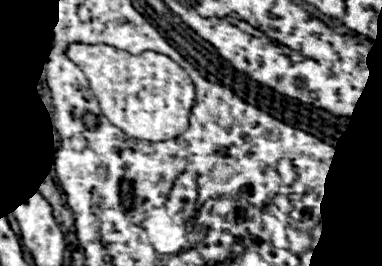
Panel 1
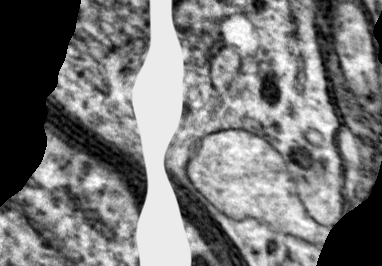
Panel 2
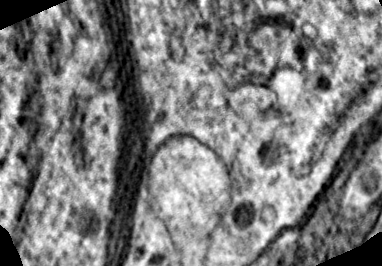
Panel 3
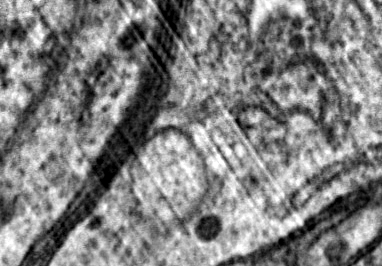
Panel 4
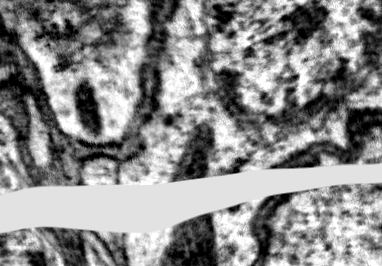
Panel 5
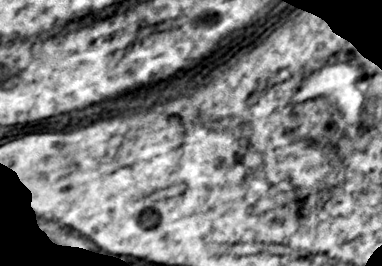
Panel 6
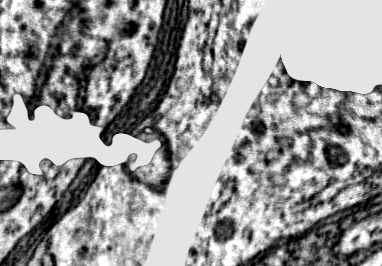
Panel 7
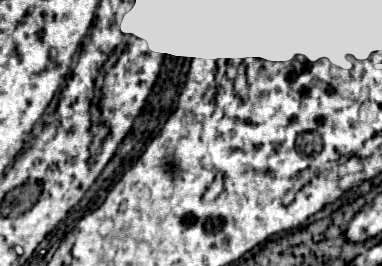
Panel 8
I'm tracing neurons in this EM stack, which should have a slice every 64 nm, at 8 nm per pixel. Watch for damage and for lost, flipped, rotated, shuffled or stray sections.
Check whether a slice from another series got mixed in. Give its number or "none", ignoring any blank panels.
5

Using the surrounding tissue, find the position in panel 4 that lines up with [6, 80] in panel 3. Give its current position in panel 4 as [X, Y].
[43, 10]

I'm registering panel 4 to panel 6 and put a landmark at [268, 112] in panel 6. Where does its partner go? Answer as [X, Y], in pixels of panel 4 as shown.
[239, 69]

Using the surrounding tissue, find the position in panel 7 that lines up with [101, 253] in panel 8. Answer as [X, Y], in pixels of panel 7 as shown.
[83, 247]

